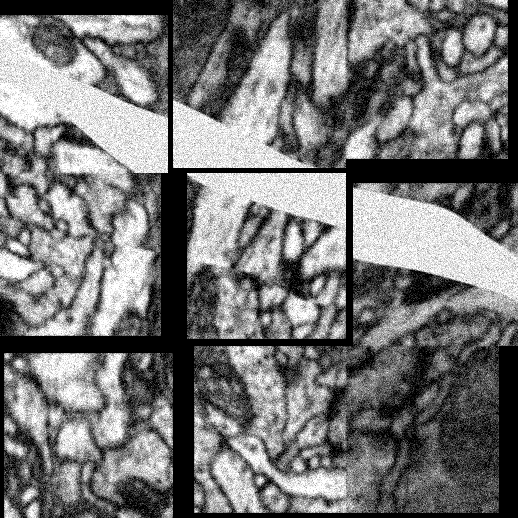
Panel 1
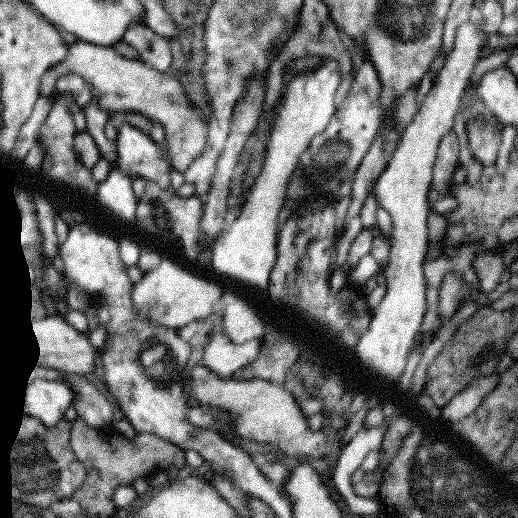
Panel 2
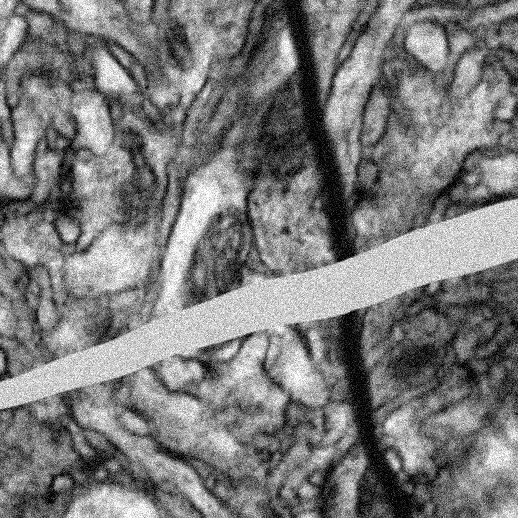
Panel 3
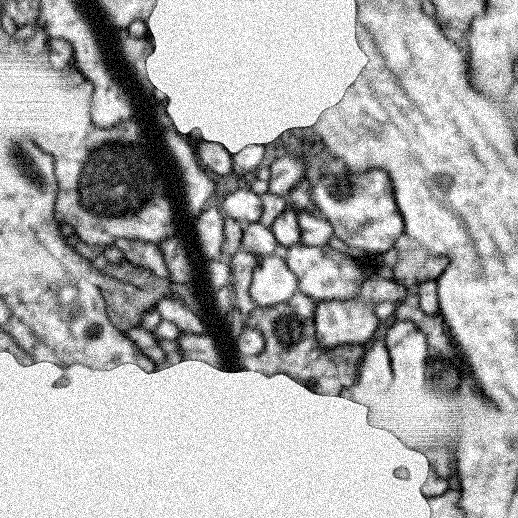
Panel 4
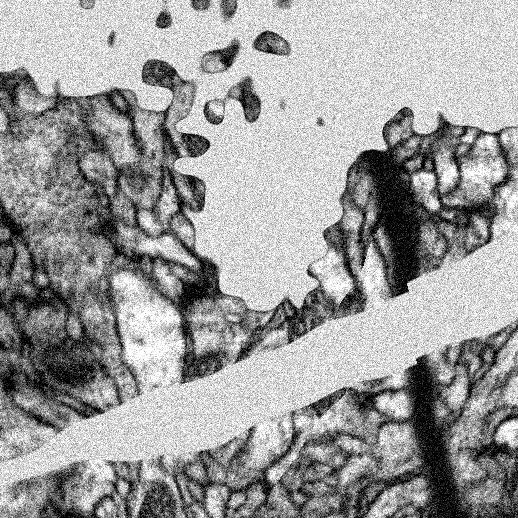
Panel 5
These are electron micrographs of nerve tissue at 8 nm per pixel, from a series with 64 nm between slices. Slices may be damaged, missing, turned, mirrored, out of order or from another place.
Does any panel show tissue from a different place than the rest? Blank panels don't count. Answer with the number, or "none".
4

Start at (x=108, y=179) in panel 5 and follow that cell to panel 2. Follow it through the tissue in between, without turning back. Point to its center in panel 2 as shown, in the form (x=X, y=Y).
(x=446, y=164)

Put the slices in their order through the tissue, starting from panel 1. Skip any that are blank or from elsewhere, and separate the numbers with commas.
1, 2, 3, 5

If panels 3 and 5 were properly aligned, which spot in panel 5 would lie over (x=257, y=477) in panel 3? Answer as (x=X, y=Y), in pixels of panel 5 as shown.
(x=313, y=508)

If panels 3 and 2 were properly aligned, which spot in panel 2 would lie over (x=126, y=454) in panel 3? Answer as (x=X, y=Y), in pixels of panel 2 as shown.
(x=185, y=450)

